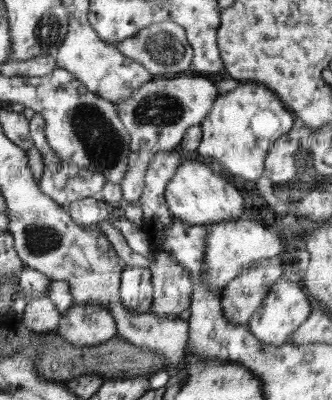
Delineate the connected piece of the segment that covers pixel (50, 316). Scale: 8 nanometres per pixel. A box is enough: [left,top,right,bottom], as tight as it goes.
[21,294,60,334]

